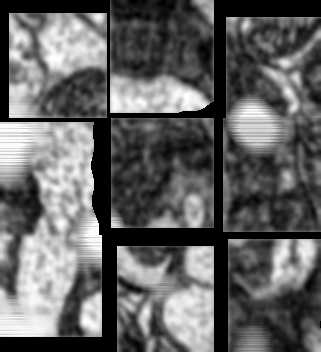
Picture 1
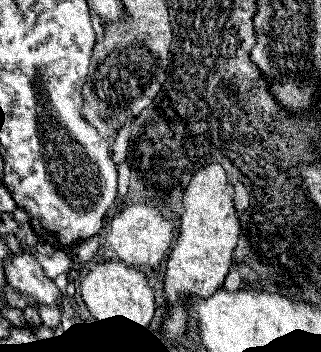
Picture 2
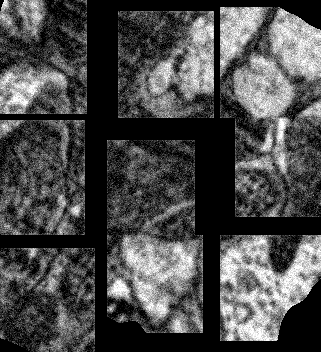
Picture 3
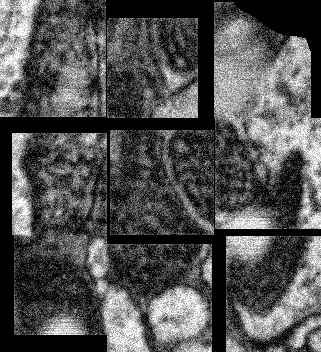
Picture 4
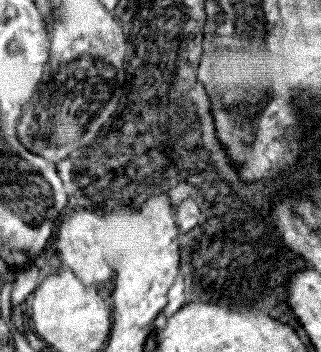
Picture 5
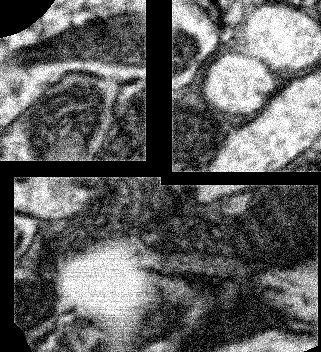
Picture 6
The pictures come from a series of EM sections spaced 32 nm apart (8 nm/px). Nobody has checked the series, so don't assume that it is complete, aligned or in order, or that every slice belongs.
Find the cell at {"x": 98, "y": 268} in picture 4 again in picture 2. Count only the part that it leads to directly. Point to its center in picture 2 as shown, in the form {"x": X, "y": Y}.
{"x": 240, "y": 196}

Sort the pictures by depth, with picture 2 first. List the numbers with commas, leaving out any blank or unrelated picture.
2, 6, 5, 3, 1, 4

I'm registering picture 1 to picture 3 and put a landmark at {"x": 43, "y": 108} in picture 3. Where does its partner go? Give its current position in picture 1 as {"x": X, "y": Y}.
{"x": 256, "y": 248}

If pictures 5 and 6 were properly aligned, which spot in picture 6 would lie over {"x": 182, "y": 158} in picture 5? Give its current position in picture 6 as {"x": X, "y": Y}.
{"x": 180, "y": 227}

